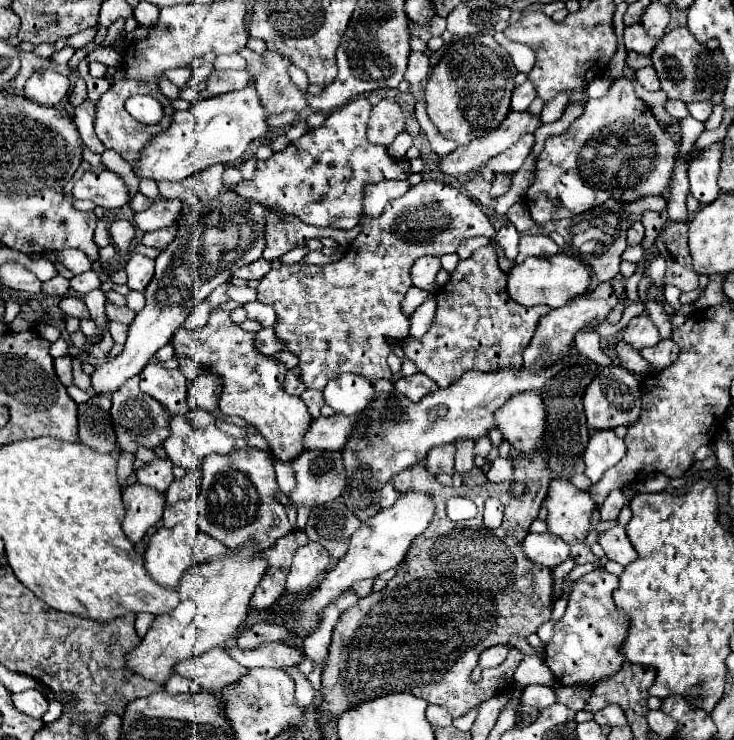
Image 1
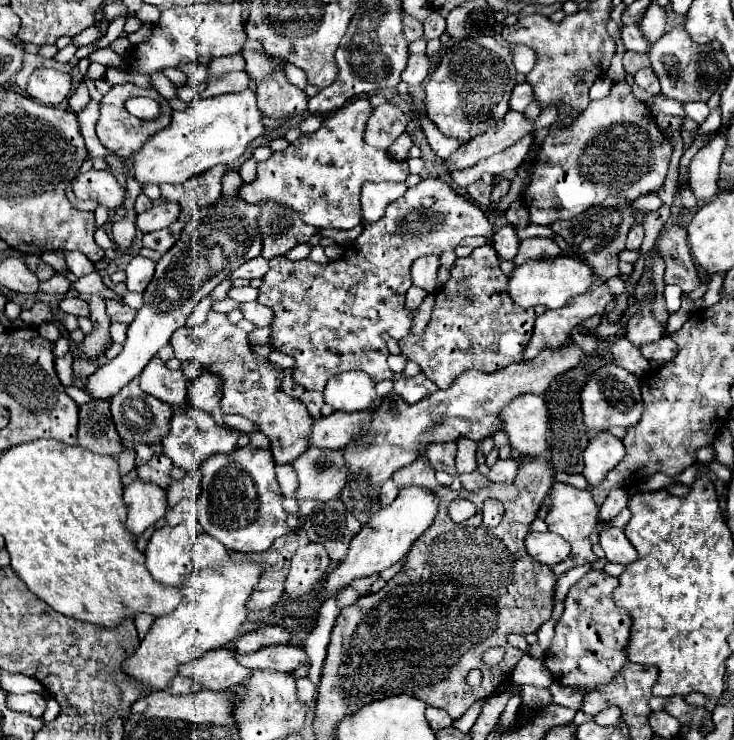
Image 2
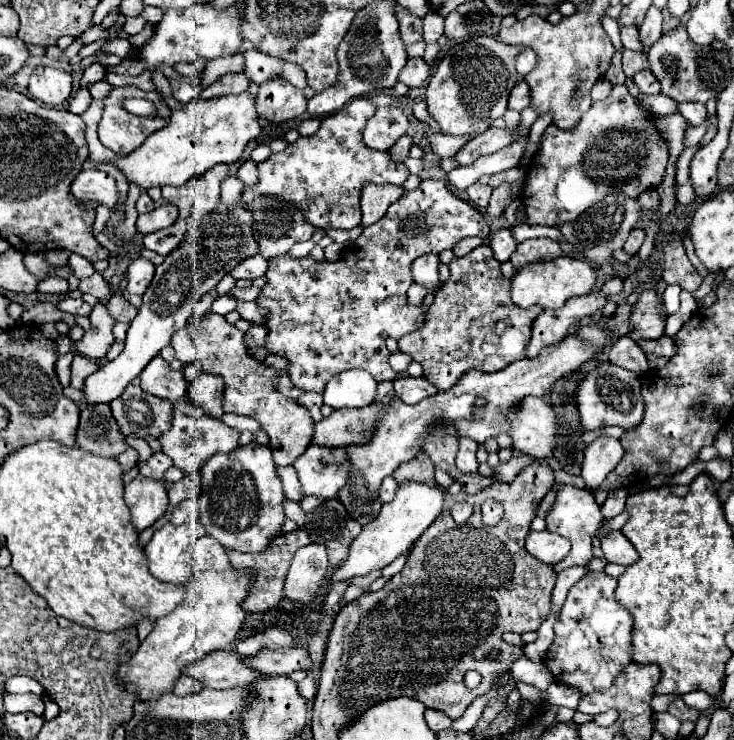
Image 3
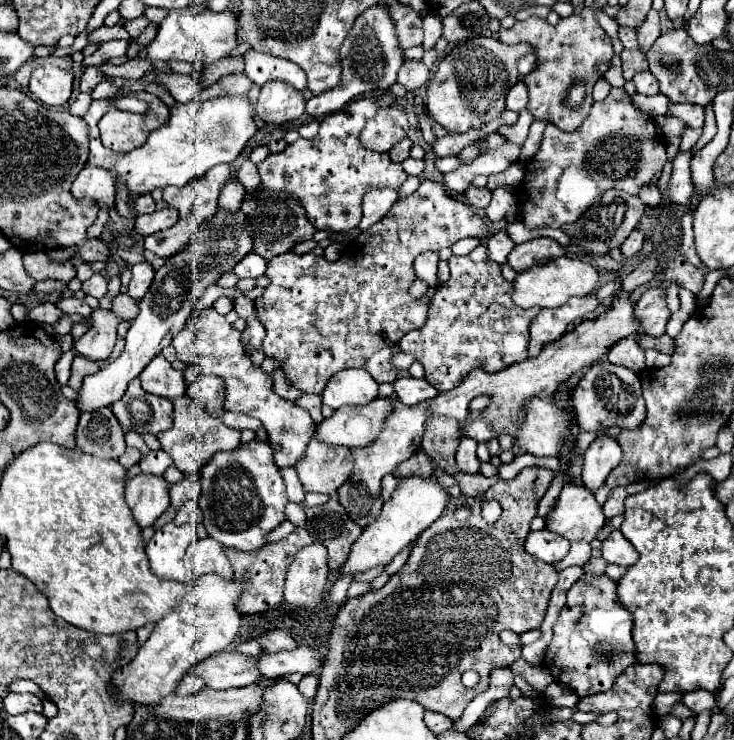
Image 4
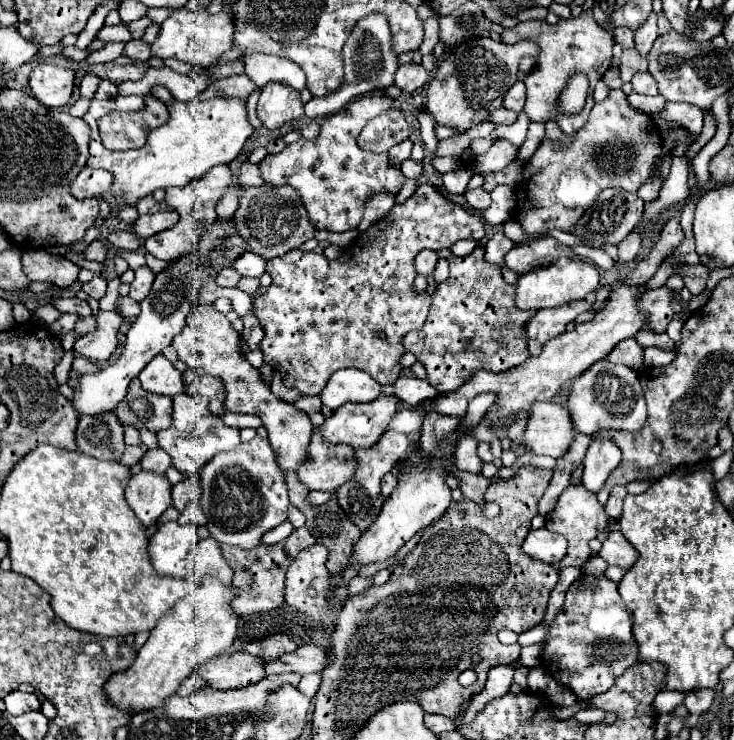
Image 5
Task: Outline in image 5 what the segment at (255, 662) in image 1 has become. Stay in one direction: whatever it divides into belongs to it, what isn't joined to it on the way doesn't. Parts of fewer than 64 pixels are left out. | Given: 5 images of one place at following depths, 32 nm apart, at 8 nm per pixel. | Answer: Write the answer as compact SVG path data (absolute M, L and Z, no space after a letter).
M314 644L298 646L296 652L282 654L272 660L264 660L264 672L266 676L274 674L286 674L286 672L298 672L298 674L310 674L310 672L320 672L326 668L330 662L330 656Z

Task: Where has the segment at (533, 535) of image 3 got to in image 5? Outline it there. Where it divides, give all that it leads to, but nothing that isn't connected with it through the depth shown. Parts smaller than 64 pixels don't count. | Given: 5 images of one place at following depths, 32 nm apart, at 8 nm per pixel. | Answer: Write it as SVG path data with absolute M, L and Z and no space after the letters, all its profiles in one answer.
M546 528L530 530L522 544L522 550L536 560L542 560L548 564L558 564L566 556L568 540L562 534L548 532Z

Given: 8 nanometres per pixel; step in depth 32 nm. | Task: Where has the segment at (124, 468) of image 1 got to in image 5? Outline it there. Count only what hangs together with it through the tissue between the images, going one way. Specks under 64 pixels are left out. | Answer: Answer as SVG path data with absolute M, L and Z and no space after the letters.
M126 446L126 452L122 454L120 464L132 466L132 464L136 464L142 456L144 456L144 448L138 448L138 446Z

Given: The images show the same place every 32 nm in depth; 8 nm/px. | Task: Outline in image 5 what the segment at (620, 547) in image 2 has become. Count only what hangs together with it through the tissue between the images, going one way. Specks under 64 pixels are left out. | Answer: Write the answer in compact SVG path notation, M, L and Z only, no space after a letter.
M620 530L610 532L610 536L602 542L602 550L600 556L614 566L622 566L622 568L630 568L636 560L638 560L638 552L634 550L634 546L622 536Z

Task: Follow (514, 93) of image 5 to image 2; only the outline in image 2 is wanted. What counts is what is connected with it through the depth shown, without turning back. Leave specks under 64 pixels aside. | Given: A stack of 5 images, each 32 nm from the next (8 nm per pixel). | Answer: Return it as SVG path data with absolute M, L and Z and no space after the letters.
M522 82L522 84L516 84L514 86L514 92L512 92L512 98L510 98L510 108L516 110L516 112L524 112L526 106L534 100L534 90L528 82Z

